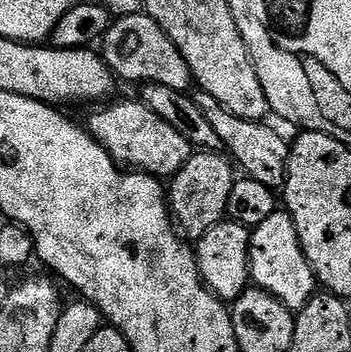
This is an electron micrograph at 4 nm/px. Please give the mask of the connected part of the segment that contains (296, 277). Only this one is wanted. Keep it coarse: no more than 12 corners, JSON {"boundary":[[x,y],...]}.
{"boundary":[[294,220],[251,227],[255,289],[299,312],[318,293]]}

